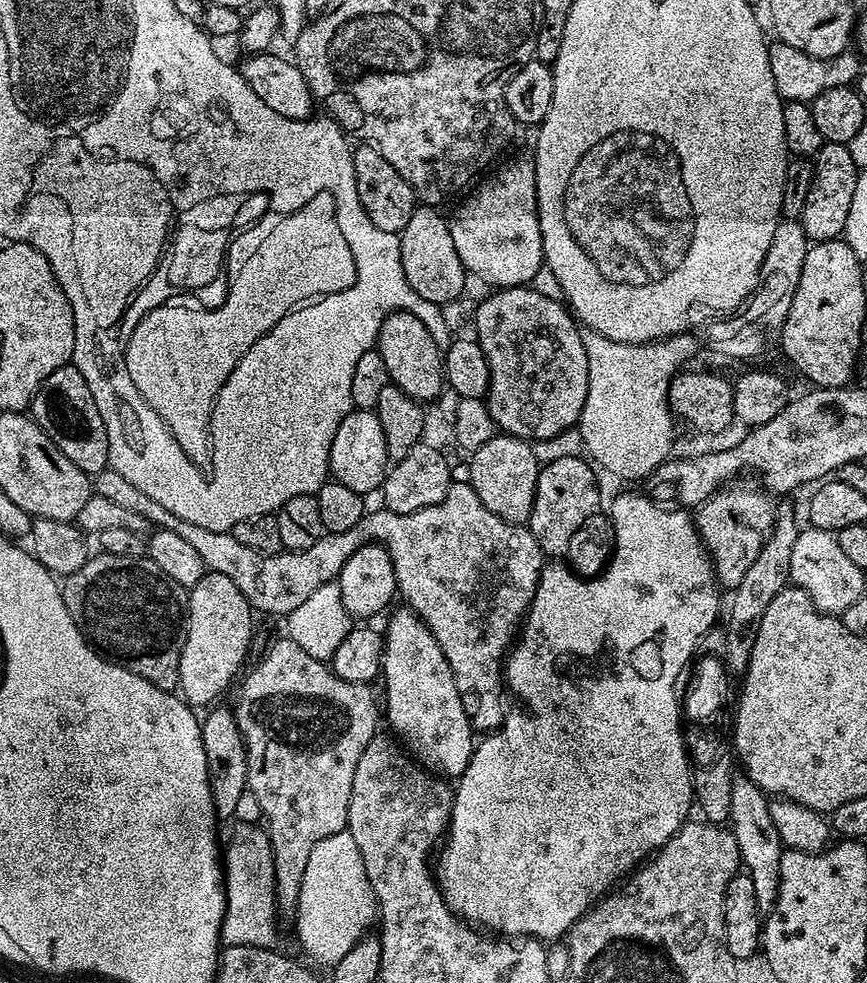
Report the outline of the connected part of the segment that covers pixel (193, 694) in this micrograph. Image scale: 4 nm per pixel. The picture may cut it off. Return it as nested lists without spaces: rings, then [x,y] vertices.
[[[205,571],[204,577],[187,593],[178,692],[189,705],[197,706],[196,704],[208,703],[211,705],[216,702],[211,702],[211,700],[218,699],[231,686],[232,679],[234,679],[234,684],[237,677],[241,675],[242,669],[245,667],[244,659],[248,656],[248,647],[252,644],[252,616],[254,617],[252,605],[244,597],[242,590],[238,590],[238,586],[234,586],[234,582],[230,582],[230,578],[226,578],[226,574]]]

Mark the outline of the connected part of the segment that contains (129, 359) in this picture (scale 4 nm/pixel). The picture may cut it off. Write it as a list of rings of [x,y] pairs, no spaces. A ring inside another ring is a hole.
[[[313,192],[307,197],[301,208],[292,208],[285,214],[275,218],[273,225],[267,225],[262,232],[253,236],[252,243],[247,246],[238,235],[233,235],[232,242],[228,246],[228,254],[226,257],[226,280],[228,276],[228,293],[224,296],[224,301],[217,308],[198,308],[192,306],[188,311],[183,312],[181,309],[170,309],[163,304],[150,310],[152,316],[145,314],[141,321],[135,326],[131,344],[126,346],[126,370],[130,374],[130,382],[134,382],[134,386],[138,386],[138,394],[142,394],[142,398],[154,410],[154,414],[158,414],[158,418],[162,418],[162,422],[168,427],[174,441],[178,442],[178,446],[182,450],[184,460],[189,465],[193,464],[196,468],[212,468],[212,435],[208,429],[208,423],[212,419],[212,407],[216,401],[218,390],[222,390],[228,384],[230,374],[234,370],[234,366],[238,366],[238,362],[242,358],[242,354],[246,354],[246,350],[250,350],[250,346],[254,346],[254,342],[258,342],[258,338],[262,338],[268,333],[272,327],[278,322],[282,322],[282,318],[286,318],[286,314],[290,314],[295,308],[299,308],[301,304],[306,304],[314,300],[319,300],[321,296],[329,296],[330,294],[338,294],[342,290],[346,290],[351,284],[356,282],[356,267],[354,266],[354,254],[350,254],[350,242],[346,242],[346,237],[342,235],[342,230],[338,227],[338,218],[336,217],[336,207],[334,206],[334,198],[329,192]]]

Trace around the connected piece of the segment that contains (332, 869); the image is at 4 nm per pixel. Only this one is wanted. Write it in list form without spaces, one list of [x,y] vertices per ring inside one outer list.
[[[348,831],[334,834],[330,838],[322,838],[318,846],[310,854],[310,862],[306,865],[306,874],[302,878],[302,890],[298,898],[296,915],[296,936],[309,956],[309,961],[317,960],[320,964],[331,966],[338,962],[338,958],[346,955],[350,948],[357,944],[363,936],[369,935],[368,928],[377,923],[378,905],[376,895],[370,886],[370,878],[366,878],[366,866],[362,866],[362,854],[358,854],[358,845]]]

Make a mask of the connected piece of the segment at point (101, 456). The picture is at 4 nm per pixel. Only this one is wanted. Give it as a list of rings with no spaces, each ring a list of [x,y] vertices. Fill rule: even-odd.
[[[64,364],[41,382],[40,389],[32,395],[30,415],[78,470],[97,474],[109,467],[106,426],[102,414],[98,414],[98,406],[94,406],[94,394],[90,394],[90,386],[75,364]]]

